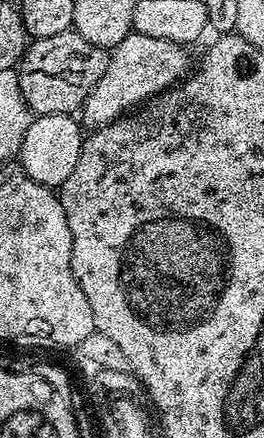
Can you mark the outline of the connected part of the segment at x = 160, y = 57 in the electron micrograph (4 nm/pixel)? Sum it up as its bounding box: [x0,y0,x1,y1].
[82,32,190,130]

